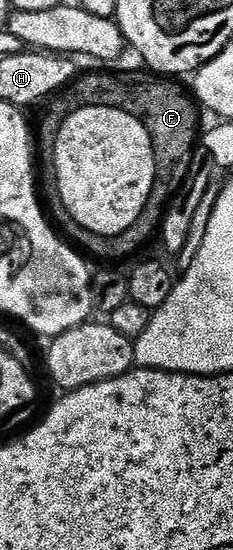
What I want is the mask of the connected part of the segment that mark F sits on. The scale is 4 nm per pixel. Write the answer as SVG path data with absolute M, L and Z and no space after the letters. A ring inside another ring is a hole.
M152 71L144 72L82 72L60 96L48 102L49 110L46 111L45 118L41 121L41 141L39 137L35 145L36 152L39 154L39 189L43 194L43 205L48 216L70 242L80 246L90 258L98 257L101 261L121 261L124 257L139 252L152 237L154 240L158 236L161 219L165 216L169 202L179 191L183 179L187 179L187 171L191 171L193 151L199 145L199 129L197 133L199 105L191 96L190 90L186 86L185 90L177 82L180 80L170 79L168 76L158 75ZM83 107L115 107L119 111L127 111L127 115L135 115L135 119L139 119L139 123L143 123L143 127L147 127L147 135L151 135L151 143L155 151L153 190L147 199L147 207L143 207L143 215L139 215L139 219L135 219L135 223L131 223L131 227L127 227L127 231L123 231L119 235L110 237L95 235L91 231L79 227L79 223L75 223L75 219L71 219L67 207L63 207L63 199L59 195L57 172L53 166L55 139L59 135L59 127L63 127L69 114L79 111Z

